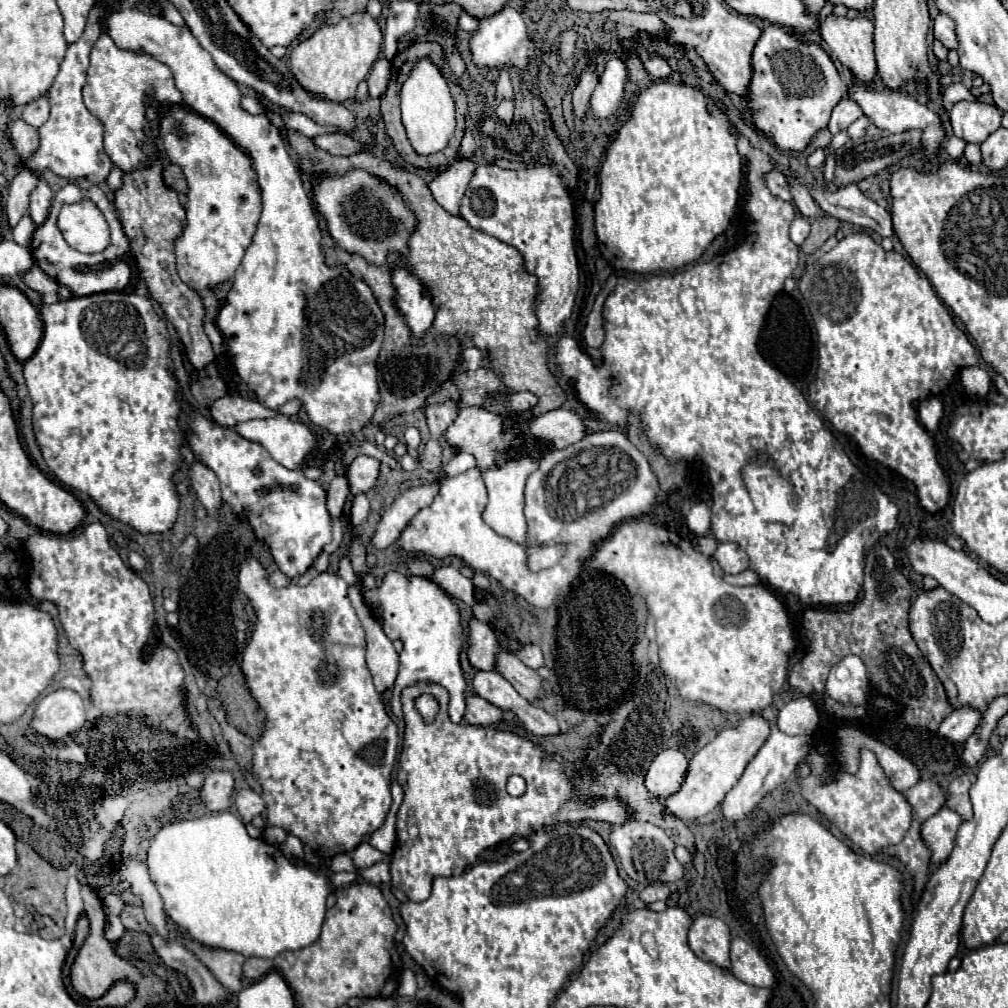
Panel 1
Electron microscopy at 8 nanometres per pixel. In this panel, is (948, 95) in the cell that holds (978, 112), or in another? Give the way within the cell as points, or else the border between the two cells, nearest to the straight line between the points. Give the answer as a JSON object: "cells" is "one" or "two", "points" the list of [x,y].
{"cells":"two","points":[[948,111],[951,111],[953,109],[953,106],[955,106],[957,102],[978,101]]}

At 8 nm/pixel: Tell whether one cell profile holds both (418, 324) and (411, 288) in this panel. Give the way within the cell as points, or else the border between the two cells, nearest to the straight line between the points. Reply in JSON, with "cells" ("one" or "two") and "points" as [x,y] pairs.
{"cells":"one","points":[[415,306]]}

